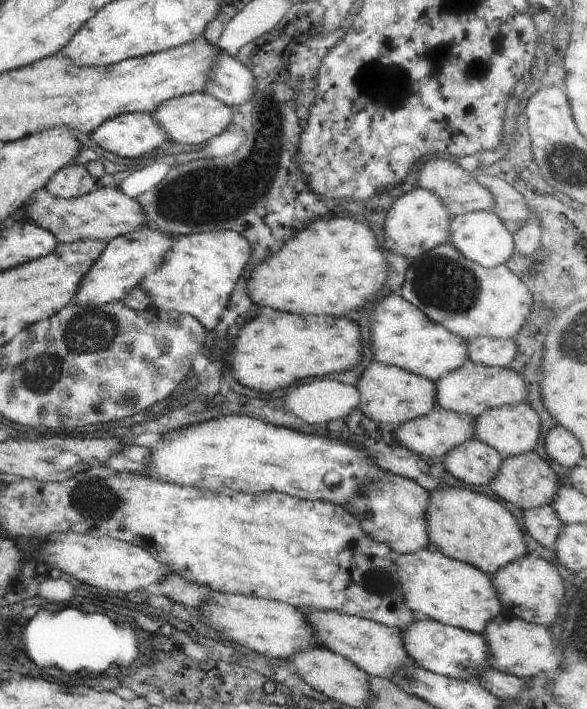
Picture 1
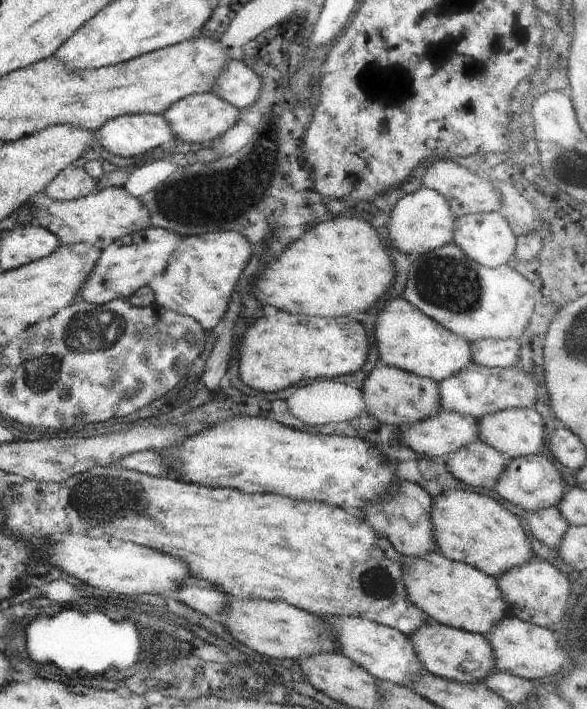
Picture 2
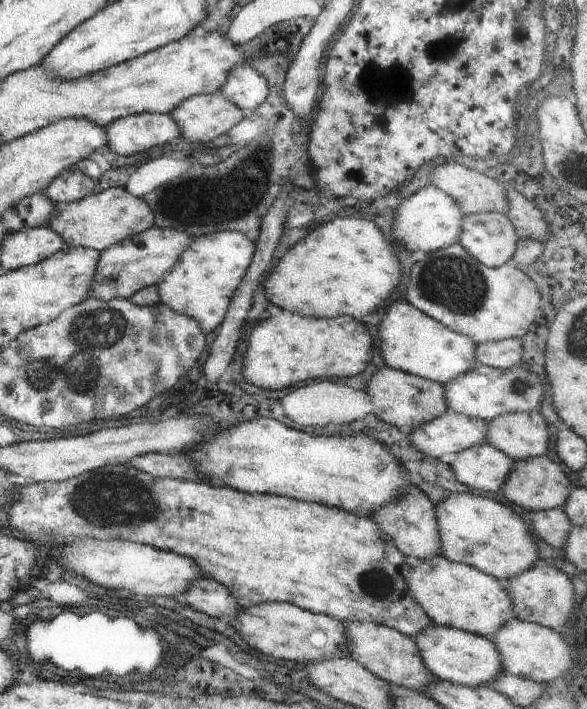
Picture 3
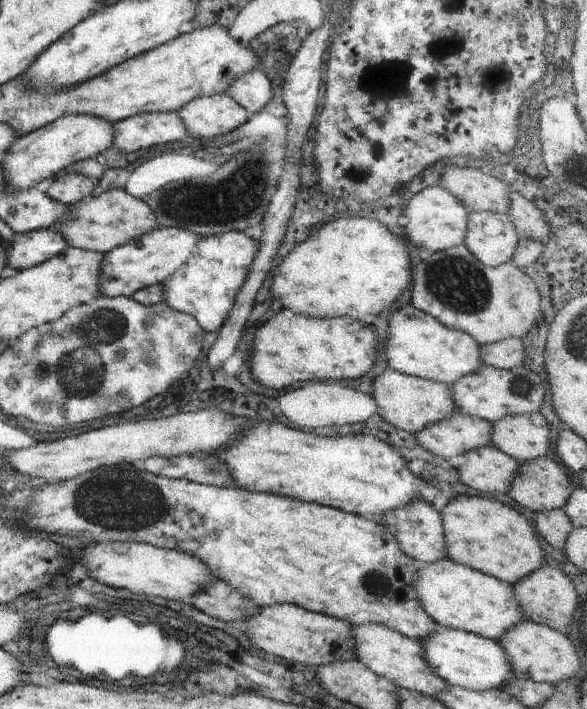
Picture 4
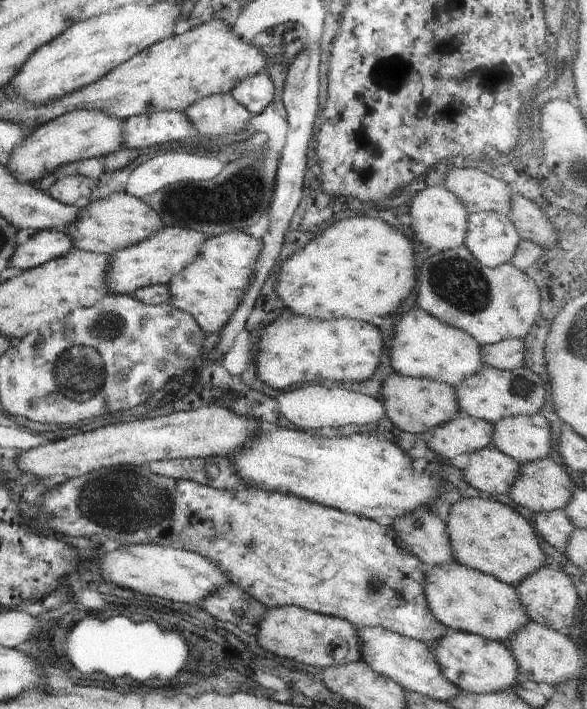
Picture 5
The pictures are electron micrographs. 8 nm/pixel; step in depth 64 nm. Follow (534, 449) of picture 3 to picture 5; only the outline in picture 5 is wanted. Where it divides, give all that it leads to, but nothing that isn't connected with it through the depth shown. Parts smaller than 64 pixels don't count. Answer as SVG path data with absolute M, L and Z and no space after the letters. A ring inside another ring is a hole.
M536 413L530 416L515 416L500 419L494 424L492 446L517 460L520 465L543 459L552 453L550 424L546 417Z

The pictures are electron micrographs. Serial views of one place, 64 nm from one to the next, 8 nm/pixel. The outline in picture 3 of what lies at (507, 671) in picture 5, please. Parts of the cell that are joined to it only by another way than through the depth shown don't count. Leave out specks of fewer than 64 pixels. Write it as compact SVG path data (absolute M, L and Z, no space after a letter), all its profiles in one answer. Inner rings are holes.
M432 624L415 637L416 646L422 654L426 669L437 679L460 686L478 688L489 685L504 674L502 656L492 638L468 633L448 626Z

